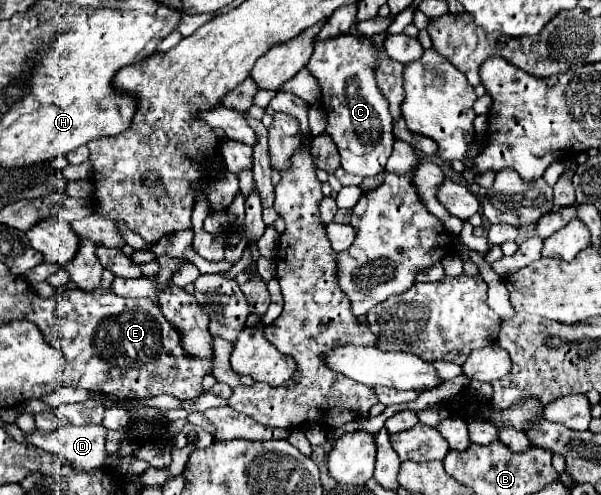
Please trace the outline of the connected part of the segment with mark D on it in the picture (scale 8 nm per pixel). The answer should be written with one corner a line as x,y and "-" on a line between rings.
86,424
86,426
62,426
52,432
34,432
36,438
26,436
26,442
48,450
62,460
66,460
74,470
88,472
94,468
106,466
106,428
96,426
96,424

